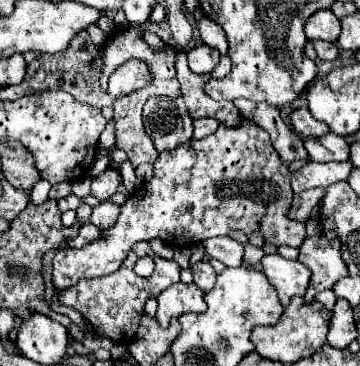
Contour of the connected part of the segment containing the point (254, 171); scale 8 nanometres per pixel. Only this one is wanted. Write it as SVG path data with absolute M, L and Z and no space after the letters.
M242 120L238 128L220 126L204 140L190 140L176 150L162 152L153 167L154 180L144 182L120 206L114 226L102 230L96 240L82 248L58 248L52 274L58 290L76 284L80 278L112 274L140 240L160 238L168 246L180 248L242 230L246 236L262 232L264 240L274 246L298 248L306 238L304 224L286 216L292 202L288 166L272 148L268 132L254 122Z

